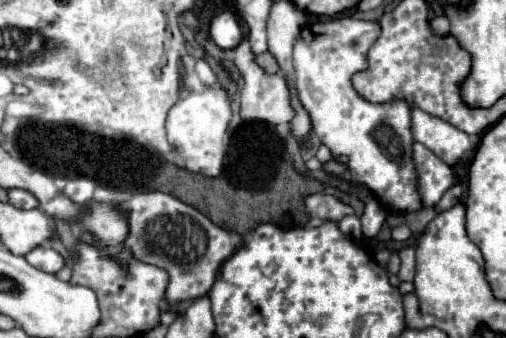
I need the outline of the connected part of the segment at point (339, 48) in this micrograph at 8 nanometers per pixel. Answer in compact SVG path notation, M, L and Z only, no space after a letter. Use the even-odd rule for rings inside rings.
M353 16L330 18L304 27L292 53L296 89L304 109L312 117L312 127L320 143L330 147L334 155L350 157L346 165L326 163L324 169L366 185L388 209L410 213L422 207L412 163L414 139L410 133L410 107L402 99L370 103L352 85L352 75L368 69L366 53L378 35L378 21L362 21Z

